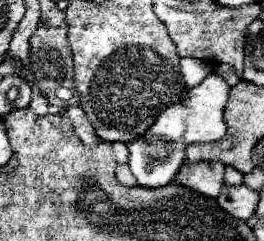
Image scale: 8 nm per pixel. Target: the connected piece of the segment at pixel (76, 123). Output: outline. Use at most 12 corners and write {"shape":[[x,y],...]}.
{"shape":[[66,105],[60,115],[72,121],[76,135],[92,147],[96,137],[86,113]]}

